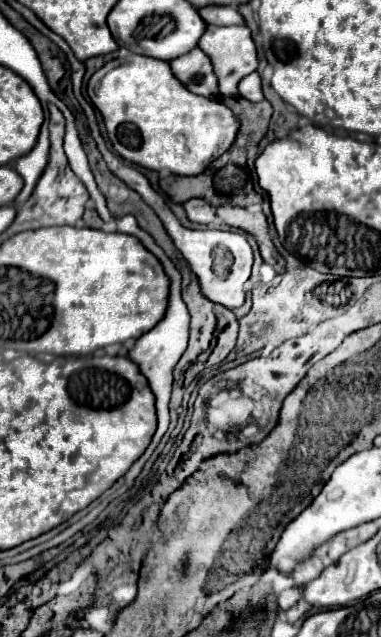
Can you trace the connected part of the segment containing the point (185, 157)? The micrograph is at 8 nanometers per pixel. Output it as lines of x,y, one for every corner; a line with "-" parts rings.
128,53
114,69
110,69
100,79
98,89
90,79
88,97
104,119
106,133
114,151
126,161
132,161
152,171
170,171
174,175
200,175
212,159
220,157
232,145
238,133
238,121
228,107
218,101
188,93
188,89
172,75
166,61
144,55

